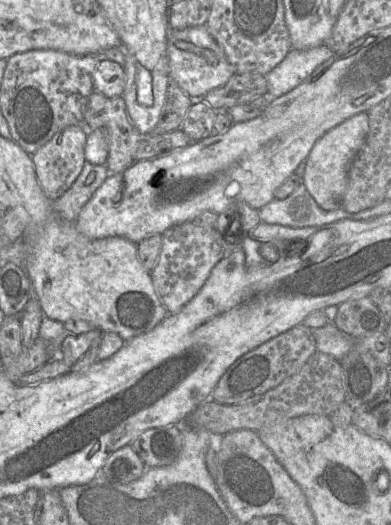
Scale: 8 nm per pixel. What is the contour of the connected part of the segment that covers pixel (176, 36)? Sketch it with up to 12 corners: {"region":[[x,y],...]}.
{"region":[[205,25],[168,26],[170,80],[193,104],[235,74]]}

